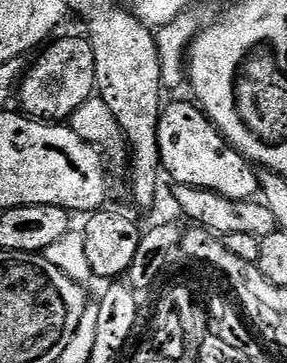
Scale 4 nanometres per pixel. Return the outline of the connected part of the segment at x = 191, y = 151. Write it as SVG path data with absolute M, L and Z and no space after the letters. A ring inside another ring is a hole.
M170 101L163 107L157 128L160 165L177 186L200 186L232 200L247 202L260 193L257 167L237 152L220 135L220 129L210 121L199 105Z

